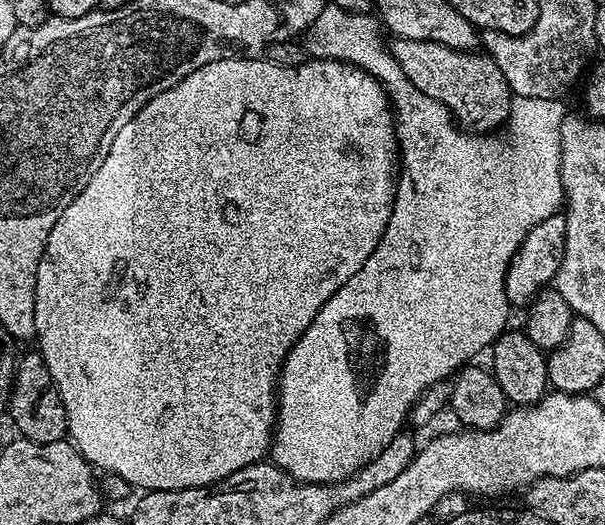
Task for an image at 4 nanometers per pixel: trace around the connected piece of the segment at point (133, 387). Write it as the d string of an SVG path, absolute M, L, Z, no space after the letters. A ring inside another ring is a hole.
M244 56L242 58L226 58L217 60L213 64L205 64L189 76L185 76L173 88L153 96L149 104L145 104L138 110L128 122L111 135L105 153L100 157L99 165L95 168L95 175L85 184L85 188L74 200L61 212L57 224L47 237L47 243L43 249L41 260L37 264L37 276L35 277L35 338L39 346L38 353L42 354L45 364L55 381L57 392L63 401L65 416L67 417L67 433L69 441L80 456L91 463L96 471L105 471L108 475L115 475L127 482L129 487L140 486L140 491L149 490L184 490L194 486L212 487L216 482L233 476L241 468L245 468L254 462L262 462L268 457L271 449L271 440L275 432L275 419L277 417L277 383L279 372L283 368L283 361L289 356L293 344L313 324L317 312L353 276L363 265L369 256L373 256L373 248L381 240L385 228L389 224L391 209L395 203L395 187L397 185L397 139L395 136L395 115L389 105L389 99L383 90L382 84L373 76L369 76L364 70L358 70L356 66L344 66L341 62L329 60L303 60L298 64L280 64L268 62L259 56ZM227 178L235 178L235 186L227 186Z

